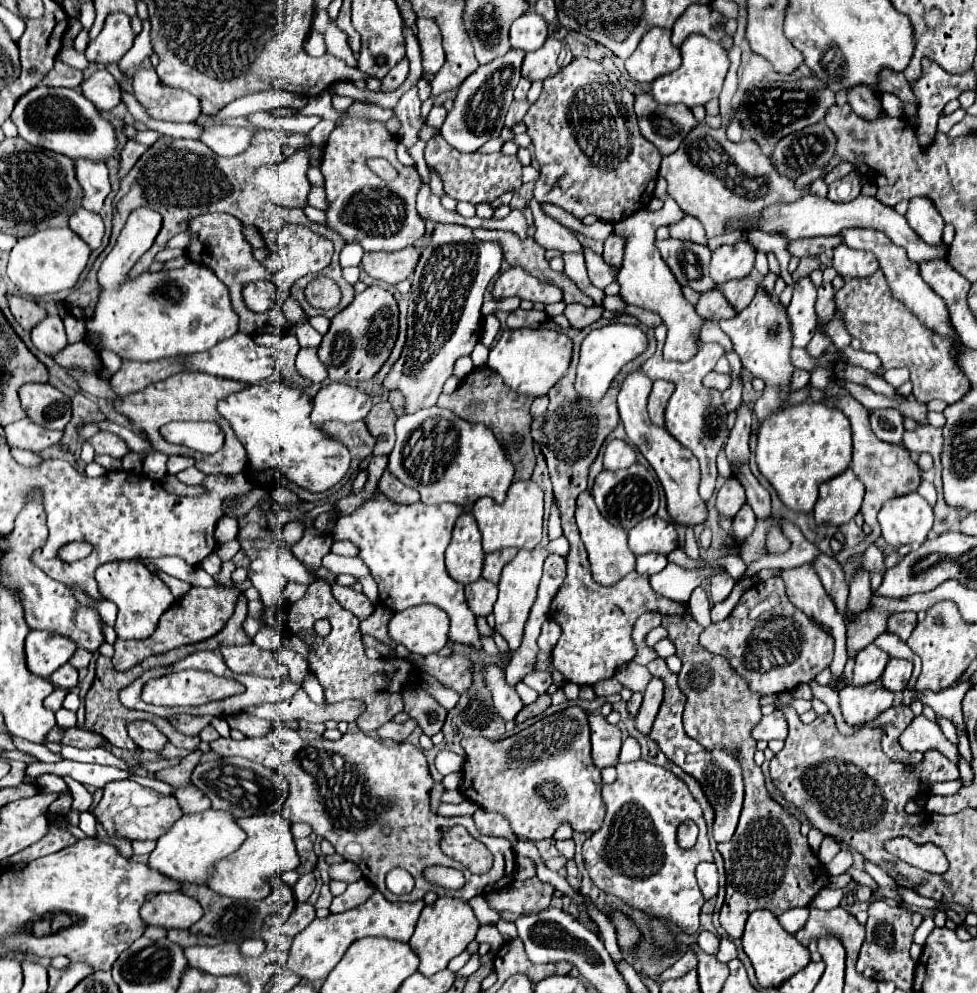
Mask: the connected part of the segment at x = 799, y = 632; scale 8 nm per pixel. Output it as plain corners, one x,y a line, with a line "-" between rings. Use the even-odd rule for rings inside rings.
771,577
747,589
727,619
711,623
701,633
701,645
709,653
725,657
731,667
749,681
751,689
761,695
783,693
795,689
801,683
809,683
825,667
829,667
833,659
833,637
829,637
825,629
821,629
813,619
805,617
805,613
789,603
781,577
-
773,591
781,597
779,607
751,621
751,607
761,603

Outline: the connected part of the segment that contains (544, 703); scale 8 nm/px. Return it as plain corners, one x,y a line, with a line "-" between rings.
549,693
539,695
539,699
537,699
535,703
527,705
525,709
521,709
521,713
515,717
515,723
523,723
523,721
527,721
529,717
537,717
537,715
541,715
549,705
551,705
551,695
549,695

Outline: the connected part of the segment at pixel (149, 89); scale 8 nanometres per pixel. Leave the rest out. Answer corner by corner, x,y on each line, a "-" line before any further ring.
155,69
135,71
135,99
147,109
151,119
173,123
195,123
201,105
195,95
161,83

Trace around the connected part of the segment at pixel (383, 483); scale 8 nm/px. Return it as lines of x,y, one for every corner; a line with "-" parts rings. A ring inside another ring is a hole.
385,471
379,481
379,493
385,493
385,497
389,497
391,501
397,501
397,505
409,505
409,503
419,501
419,493
407,485
403,485
389,471

